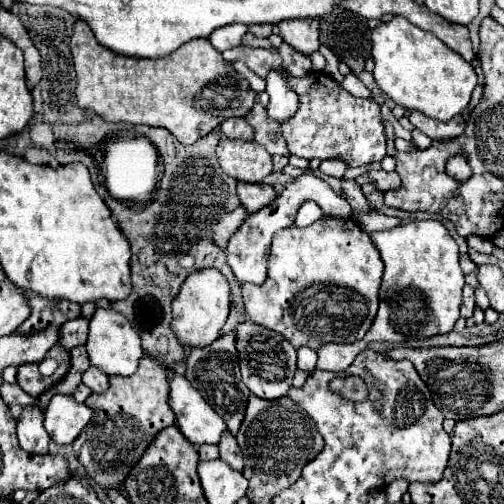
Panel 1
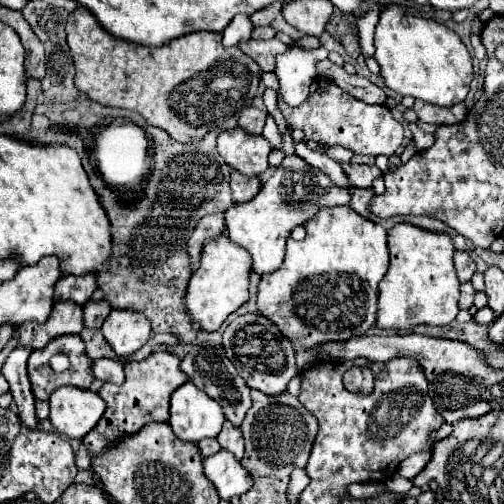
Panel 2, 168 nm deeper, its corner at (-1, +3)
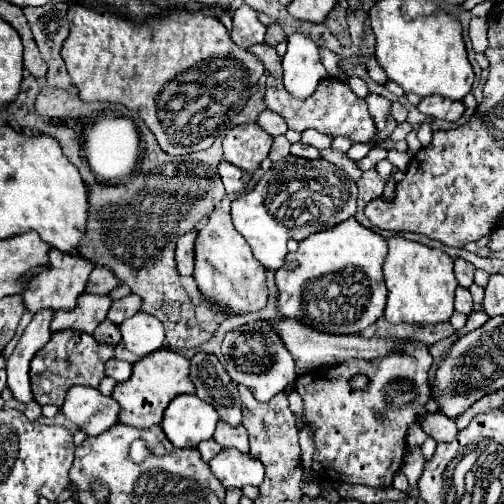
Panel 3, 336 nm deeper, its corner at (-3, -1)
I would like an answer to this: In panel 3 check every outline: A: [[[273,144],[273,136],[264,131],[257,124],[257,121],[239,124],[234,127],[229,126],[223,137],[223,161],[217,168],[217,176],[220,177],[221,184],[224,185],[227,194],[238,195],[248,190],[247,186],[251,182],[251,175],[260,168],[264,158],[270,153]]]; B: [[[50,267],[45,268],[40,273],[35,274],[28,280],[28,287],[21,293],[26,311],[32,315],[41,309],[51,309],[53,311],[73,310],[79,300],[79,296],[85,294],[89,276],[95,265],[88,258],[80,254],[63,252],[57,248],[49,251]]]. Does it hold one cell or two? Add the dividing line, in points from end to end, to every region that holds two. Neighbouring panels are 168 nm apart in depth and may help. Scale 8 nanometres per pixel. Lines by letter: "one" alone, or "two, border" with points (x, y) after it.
A: two, border (223, 161), (229, 161), (237, 167), (244, 169), (250, 175)
B: one

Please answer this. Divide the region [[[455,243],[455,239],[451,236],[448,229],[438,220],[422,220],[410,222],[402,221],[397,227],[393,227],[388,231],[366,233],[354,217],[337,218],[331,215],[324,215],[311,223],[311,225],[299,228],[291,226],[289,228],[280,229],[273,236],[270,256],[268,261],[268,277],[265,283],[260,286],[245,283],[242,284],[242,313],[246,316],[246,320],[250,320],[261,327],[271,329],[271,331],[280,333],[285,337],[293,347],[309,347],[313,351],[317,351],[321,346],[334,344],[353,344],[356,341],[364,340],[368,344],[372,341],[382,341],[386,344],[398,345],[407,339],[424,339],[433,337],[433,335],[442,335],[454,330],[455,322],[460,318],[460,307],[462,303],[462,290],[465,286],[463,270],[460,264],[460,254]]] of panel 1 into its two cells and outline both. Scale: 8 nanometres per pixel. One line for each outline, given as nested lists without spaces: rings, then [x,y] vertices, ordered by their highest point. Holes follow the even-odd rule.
[[[323,214],[309,226],[299,228],[293,225],[276,232],[265,283],[260,286],[242,284],[242,313],[246,320],[280,333],[295,350],[305,346],[317,351],[329,343],[353,344],[364,340],[375,319],[383,273],[381,254],[370,239],[370,233],[363,231],[354,217],[341,219]]]
[[[438,220],[402,221],[388,231],[371,233],[370,239],[381,254],[384,273],[377,314],[365,334],[364,341],[368,344],[382,341],[398,345],[407,339],[424,339],[454,330],[455,322],[460,318],[462,290],[466,284],[460,264],[460,252],[448,229]]]

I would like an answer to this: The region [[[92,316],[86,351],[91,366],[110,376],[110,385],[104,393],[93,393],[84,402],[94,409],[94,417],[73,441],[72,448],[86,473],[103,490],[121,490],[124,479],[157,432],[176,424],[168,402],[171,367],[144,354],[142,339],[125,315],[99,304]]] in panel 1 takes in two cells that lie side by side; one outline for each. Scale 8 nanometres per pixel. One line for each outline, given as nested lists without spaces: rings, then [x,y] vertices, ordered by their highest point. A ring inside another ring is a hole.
[[[99,304],[89,322],[89,336],[86,339],[86,351],[89,354],[91,366],[97,367],[108,376],[133,375],[139,361],[145,356],[142,339],[128,321],[125,315],[104,304]]]
[[[145,355],[133,375],[110,376],[110,385],[104,393],[93,393],[84,402],[94,409],[94,417],[73,441],[73,453],[87,474],[103,490],[120,489],[133,466],[139,462],[145,449],[157,432],[176,424],[168,402],[171,367]]]

